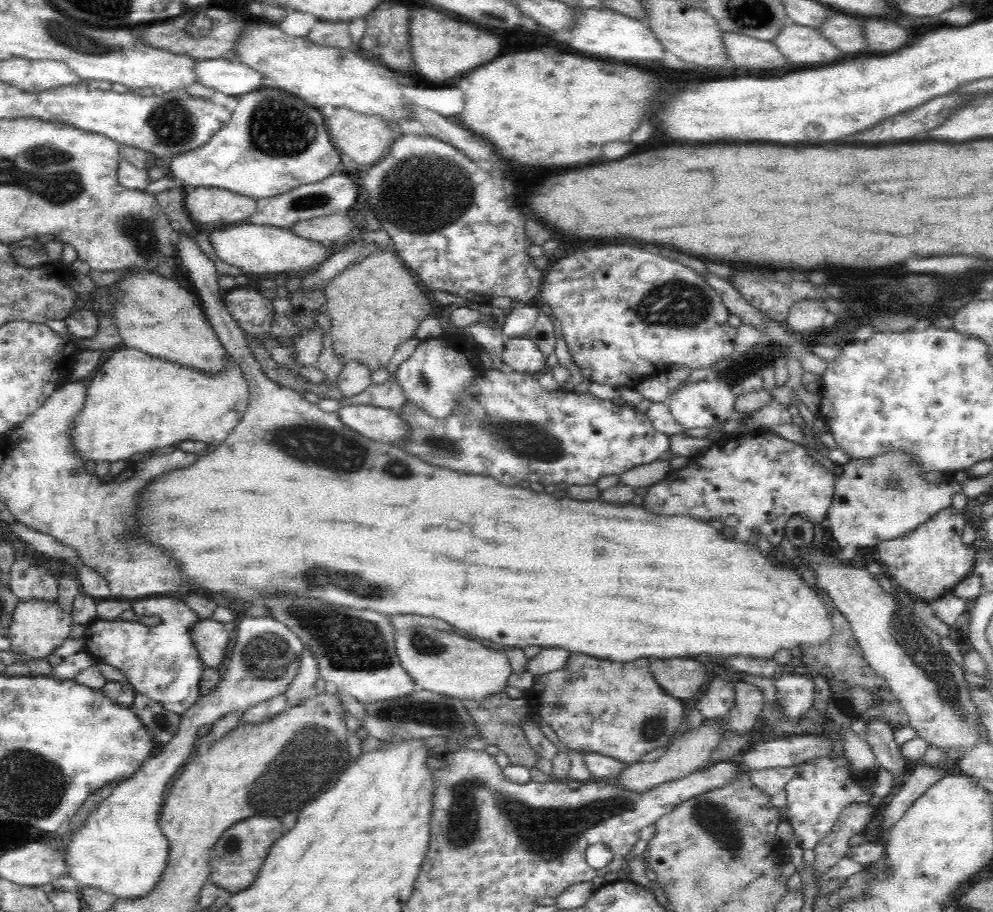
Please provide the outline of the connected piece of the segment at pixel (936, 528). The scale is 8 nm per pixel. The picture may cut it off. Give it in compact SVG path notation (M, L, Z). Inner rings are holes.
M952 506L940 510L932 519L918 524L908 534L881 542L878 546L878 562L885 566L884 572L895 585L899 585L916 598L938 598L950 593L960 580L972 571L974 549L962 544L962 531L967 520Z

